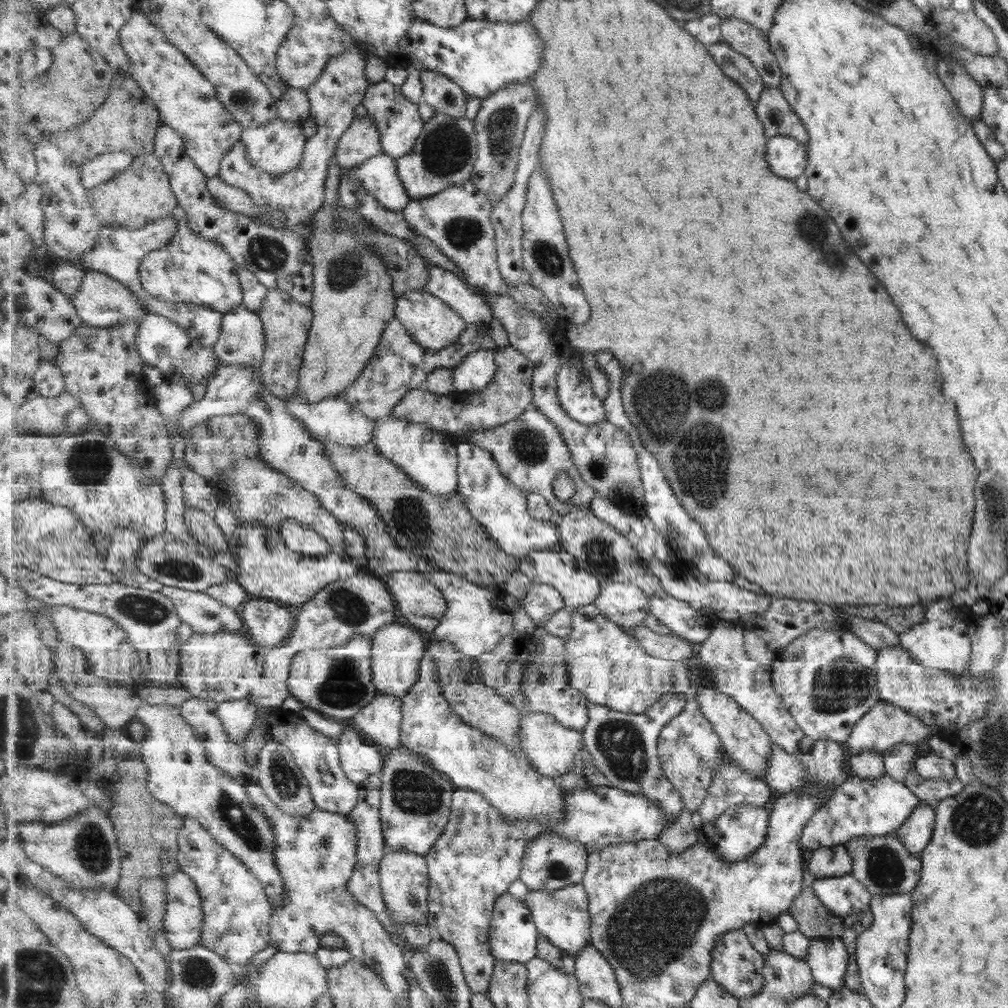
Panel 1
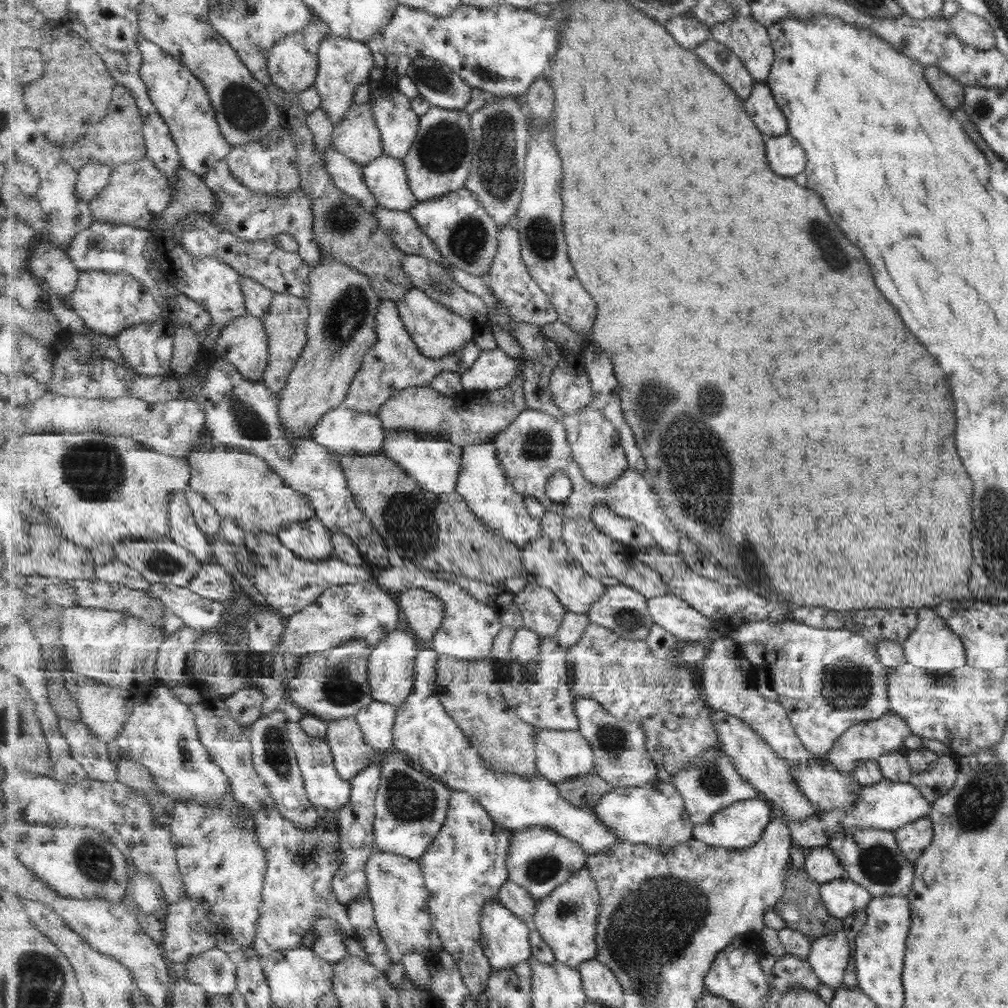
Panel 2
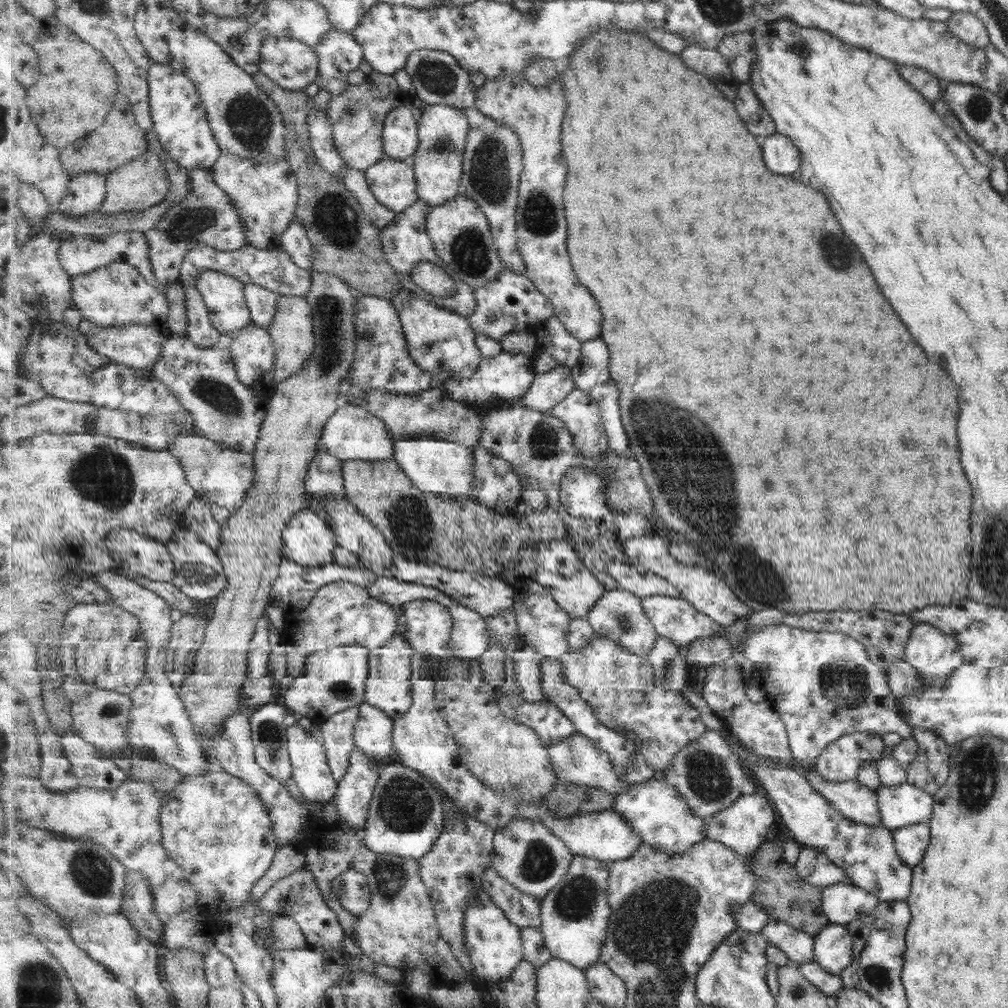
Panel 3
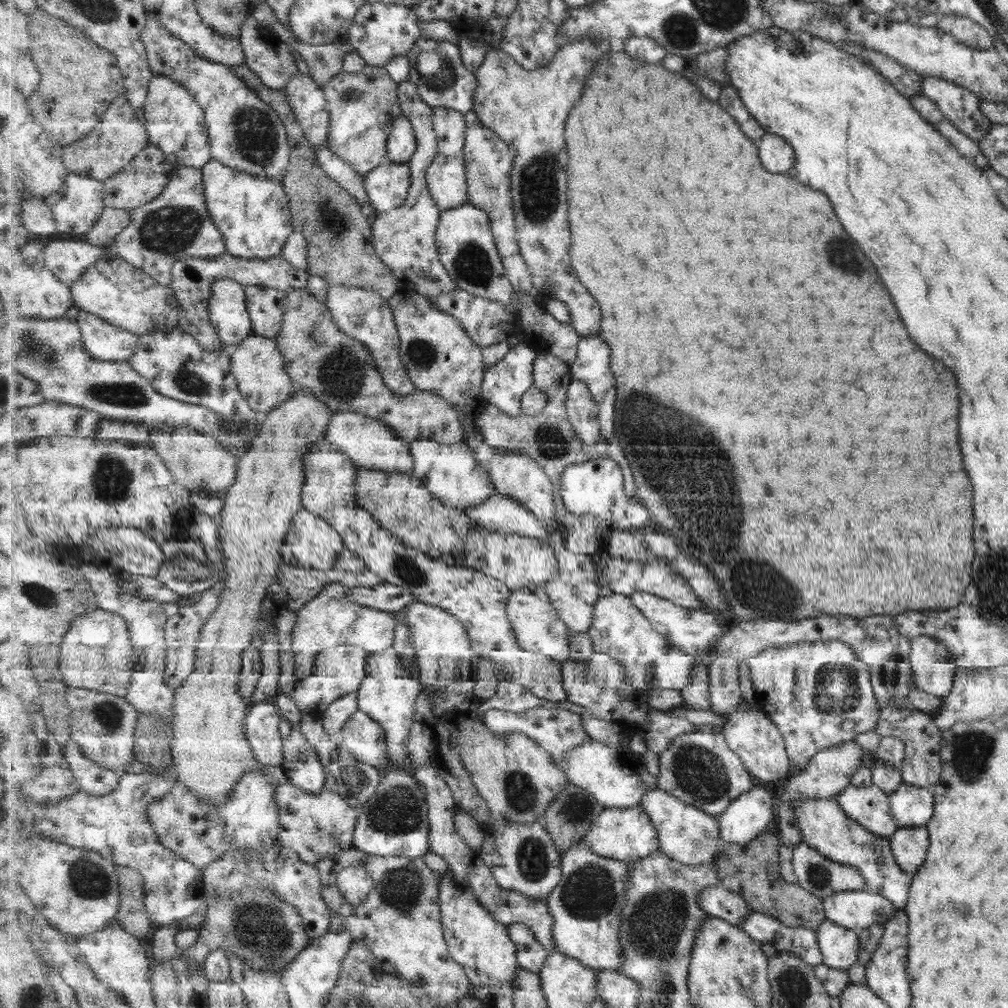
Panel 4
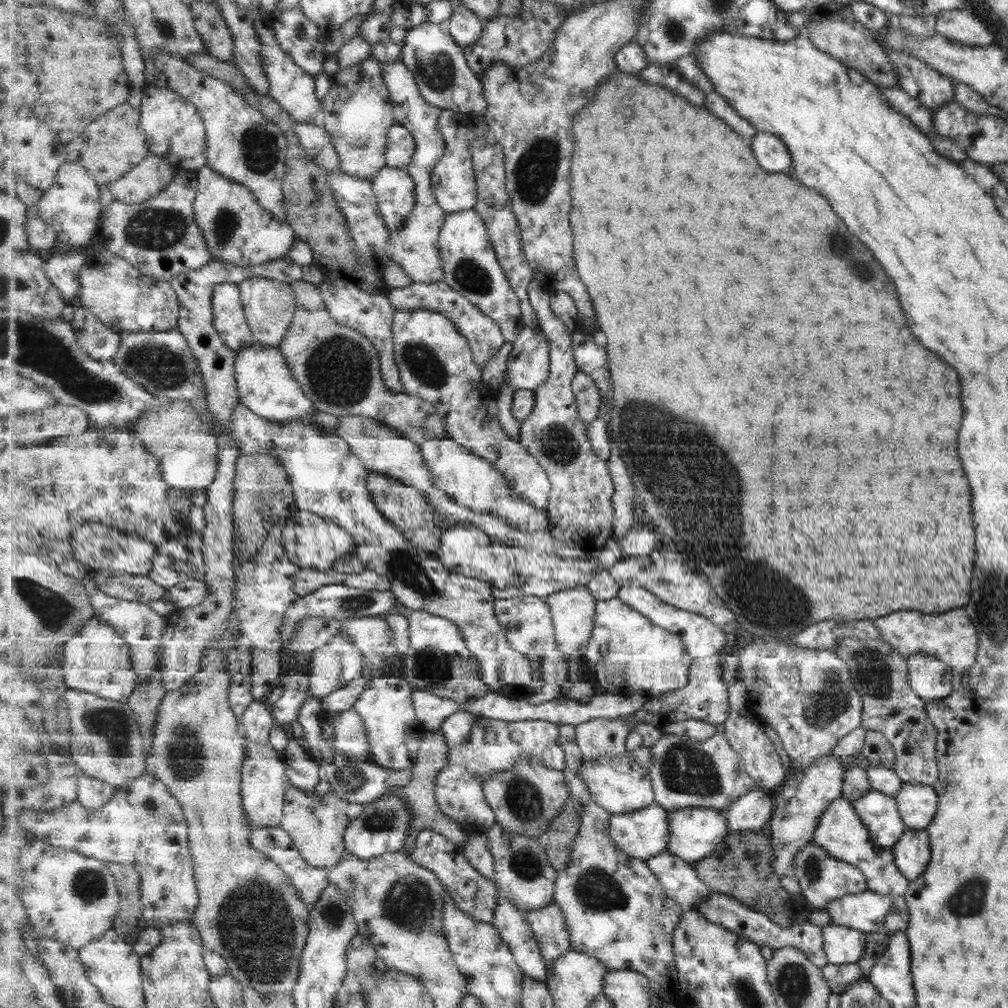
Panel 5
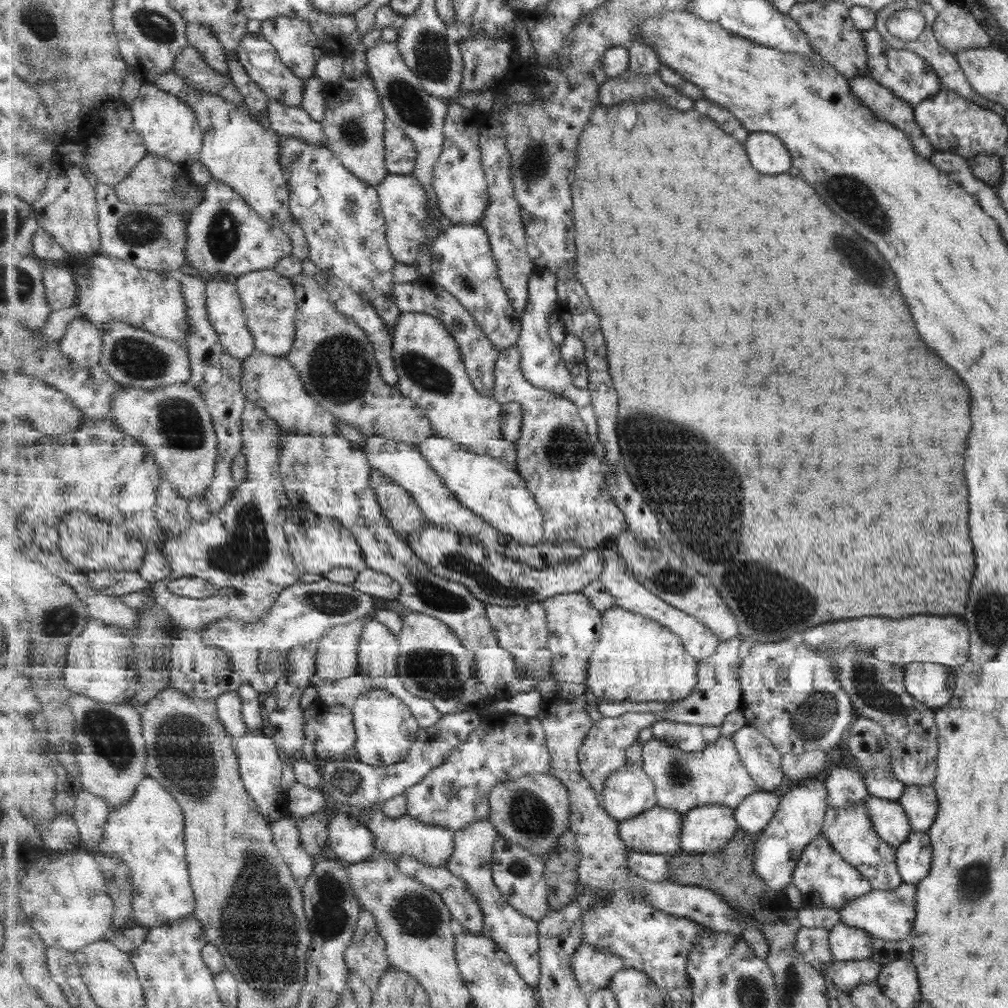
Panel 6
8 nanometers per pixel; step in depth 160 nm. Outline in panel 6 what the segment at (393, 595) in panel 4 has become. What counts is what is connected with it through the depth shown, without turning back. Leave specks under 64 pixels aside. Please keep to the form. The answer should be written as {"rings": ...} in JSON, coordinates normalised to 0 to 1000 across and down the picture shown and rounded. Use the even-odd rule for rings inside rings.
{"rings":[[[318,574],[314,577],[297,576],[282,585],[281,589],[274,595],[273,603],[269,604],[259,617],[245,618],[245,621],[241,621],[237,615],[218,614],[201,627],[201,636],[205,637],[205,640],[217,641],[223,645],[225,650],[229,652],[231,665],[239,670],[240,675],[253,683],[256,688],[264,688],[275,682],[279,671],[283,669],[281,667],[283,649],[287,649],[293,641],[301,640],[302,637],[314,638],[332,621],[369,612],[374,605],[372,601],[374,601],[374,597],[372,597],[370,590],[362,589],[354,585],[352,581],[344,581],[326,574]]]}

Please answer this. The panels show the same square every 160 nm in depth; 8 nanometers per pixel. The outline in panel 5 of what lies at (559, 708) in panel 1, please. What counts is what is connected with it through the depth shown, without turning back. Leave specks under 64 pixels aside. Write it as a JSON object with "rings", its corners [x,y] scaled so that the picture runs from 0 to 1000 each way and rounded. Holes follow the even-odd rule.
{"rings":[[[474,711],[465,735],[445,743],[445,758],[434,769],[432,786],[437,803],[467,827],[488,822],[494,815],[480,787],[481,773],[489,767],[509,763],[514,752],[519,751],[560,765],[563,755],[560,741],[556,739],[556,720],[543,714],[503,716]]]}

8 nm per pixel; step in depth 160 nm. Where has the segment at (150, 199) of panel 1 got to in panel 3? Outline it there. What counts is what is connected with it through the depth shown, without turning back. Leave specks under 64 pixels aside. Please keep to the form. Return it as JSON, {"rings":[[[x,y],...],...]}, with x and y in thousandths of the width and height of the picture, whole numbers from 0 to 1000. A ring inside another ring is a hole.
{"rings":[[[146,151],[142,156],[128,160],[107,174],[107,192],[99,210],[106,214],[120,210],[138,210],[159,203],[169,190],[170,181],[166,167],[156,153]]]}

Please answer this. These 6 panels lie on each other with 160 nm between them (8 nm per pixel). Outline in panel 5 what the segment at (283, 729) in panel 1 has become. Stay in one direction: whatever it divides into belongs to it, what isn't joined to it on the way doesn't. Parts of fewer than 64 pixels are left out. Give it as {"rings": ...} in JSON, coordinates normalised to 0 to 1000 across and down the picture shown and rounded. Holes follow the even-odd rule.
{"rings":[[[288,731],[282,747],[290,779],[311,786],[320,771],[320,765],[317,758],[309,752],[301,734]]]}

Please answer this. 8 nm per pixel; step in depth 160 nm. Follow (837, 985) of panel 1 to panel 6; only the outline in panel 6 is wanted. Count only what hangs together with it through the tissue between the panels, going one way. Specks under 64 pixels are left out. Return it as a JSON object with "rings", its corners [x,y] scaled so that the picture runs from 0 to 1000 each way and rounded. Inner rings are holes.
{"rings":[[[832,915],[821,922],[821,939],[828,953],[862,951],[865,930],[850,920]]]}

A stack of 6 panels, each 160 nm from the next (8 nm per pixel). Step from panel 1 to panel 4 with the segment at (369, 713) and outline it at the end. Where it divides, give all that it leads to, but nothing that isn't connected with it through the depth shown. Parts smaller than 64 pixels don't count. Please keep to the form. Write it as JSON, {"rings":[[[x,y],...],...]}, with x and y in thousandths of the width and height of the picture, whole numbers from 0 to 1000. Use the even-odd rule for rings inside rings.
{"rings":[[[358,703],[340,720],[337,739],[342,740],[348,751],[354,755],[379,764],[387,761],[388,753],[382,723]]]}

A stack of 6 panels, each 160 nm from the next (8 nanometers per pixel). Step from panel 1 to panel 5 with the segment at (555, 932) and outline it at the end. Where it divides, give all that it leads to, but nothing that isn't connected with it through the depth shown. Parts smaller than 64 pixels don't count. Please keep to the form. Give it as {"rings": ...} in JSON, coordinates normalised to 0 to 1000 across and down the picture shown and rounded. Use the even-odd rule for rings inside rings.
{"rings":[[[557,717],[554,719],[556,720],[556,739],[560,741],[561,755],[563,755],[560,767],[563,769],[563,781],[567,791],[579,798],[578,815],[575,819],[575,826],[571,829],[567,853],[564,854],[562,864],[555,865],[549,893],[550,897],[560,903],[567,932],[567,940],[593,950],[606,963],[632,963],[652,974],[656,968],[661,968],[670,976],[673,966],[669,945],[669,925],[673,922],[680,903],[668,891],[662,889],[657,875],[651,867],[648,867],[642,854],[621,848],[609,838],[605,830],[607,807],[600,804],[600,801],[588,792],[575,767],[578,751],[571,733],[571,720]]]}

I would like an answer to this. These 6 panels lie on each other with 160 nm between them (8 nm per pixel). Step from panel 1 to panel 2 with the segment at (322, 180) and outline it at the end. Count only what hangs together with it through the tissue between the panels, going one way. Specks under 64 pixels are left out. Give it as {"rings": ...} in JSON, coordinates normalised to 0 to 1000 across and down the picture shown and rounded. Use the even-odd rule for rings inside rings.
{"rings":[[[326,33],[317,44],[317,67],[313,87],[318,97],[317,104],[326,114],[331,124],[336,124],[342,113],[348,108],[352,87],[356,83],[367,83],[369,78],[366,76],[368,69],[373,65],[373,59],[369,49],[363,43],[354,39],[340,38],[333,34]],[[224,159],[217,160],[201,177],[219,201],[217,208],[209,211],[209,217],[213,223],[221,228],[229,228],[231,232],[242,236],[245,240],[269,238],[270,234],[281,232],[281,230],[288,232],[296,241],[295,249],[299,256],[302,256],[309,266],[318,262],[320,256],[312,228],[313,214],[311,213],[311,200],[300,187],[284,194],[249,188],[239,182],[239,179],[235,179]]]}

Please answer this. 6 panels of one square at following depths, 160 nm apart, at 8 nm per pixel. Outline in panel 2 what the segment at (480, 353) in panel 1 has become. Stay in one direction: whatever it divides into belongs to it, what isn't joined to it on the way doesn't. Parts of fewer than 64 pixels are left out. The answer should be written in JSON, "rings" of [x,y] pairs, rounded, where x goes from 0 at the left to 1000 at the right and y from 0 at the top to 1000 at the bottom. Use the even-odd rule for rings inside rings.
{"rings":[[[495,345],[478,348],[471,361],[456,371],[459,388],[489,390],[501,386],[518,369],[518,358]]]}

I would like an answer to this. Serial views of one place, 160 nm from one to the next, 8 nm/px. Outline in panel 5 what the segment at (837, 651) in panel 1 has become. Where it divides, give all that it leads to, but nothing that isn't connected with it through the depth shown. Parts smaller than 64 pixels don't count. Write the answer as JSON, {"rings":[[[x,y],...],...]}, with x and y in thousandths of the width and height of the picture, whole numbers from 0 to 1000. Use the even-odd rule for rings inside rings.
{"rings":[[[755,634],[740,639],[731,648],[735,655],[733,670],[742,686],[739,702],[755,717],[766,721],[776,735],[779,746],[787,754],[787,763],[802,762],[811,751],[820,750],[832,732],[842,728],[853,720],[854,693],[845,677],[841,660],[829,647],[820,645],[803,645],[798,642],[785,641],[775,635]]]}

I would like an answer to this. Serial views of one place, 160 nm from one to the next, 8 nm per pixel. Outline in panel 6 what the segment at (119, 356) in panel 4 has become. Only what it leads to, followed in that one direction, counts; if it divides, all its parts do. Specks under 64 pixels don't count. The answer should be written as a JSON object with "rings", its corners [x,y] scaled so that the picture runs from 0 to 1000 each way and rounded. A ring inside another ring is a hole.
{"rings":[[[79,311],[59,338],[60,348],[69,355],[71,363],[94,363],[103,353],[103,328]]]}

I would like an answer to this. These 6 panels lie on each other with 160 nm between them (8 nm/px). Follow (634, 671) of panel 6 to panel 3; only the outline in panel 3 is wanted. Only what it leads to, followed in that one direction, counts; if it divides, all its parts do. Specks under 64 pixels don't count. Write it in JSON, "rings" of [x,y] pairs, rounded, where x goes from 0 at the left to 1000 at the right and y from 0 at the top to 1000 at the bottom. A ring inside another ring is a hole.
{"rings":[[[602,585],[595,596],[583,609],[584,618],[593,632],[601,632],[613,637],[626,648],[642,654],[651,641],[653,633],[651,622],[648,621],[636,597],[637,592],[624,585]]]}

